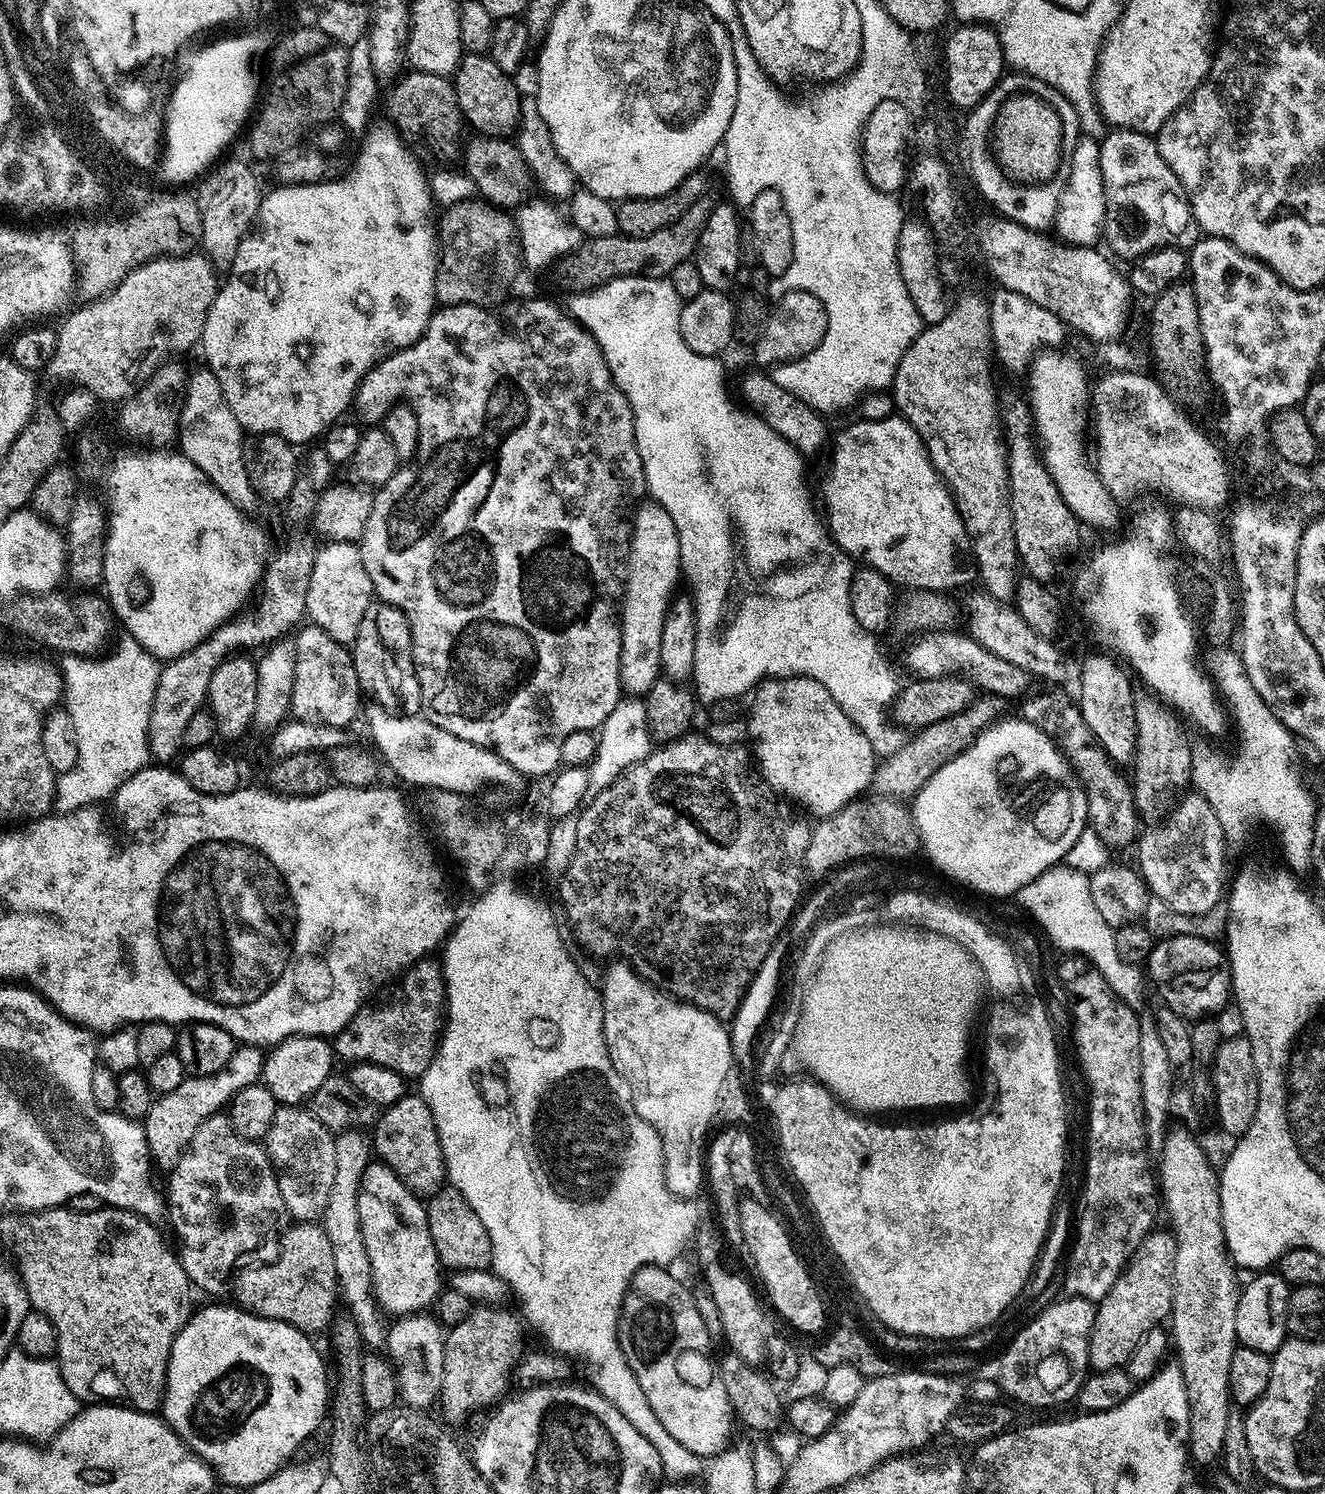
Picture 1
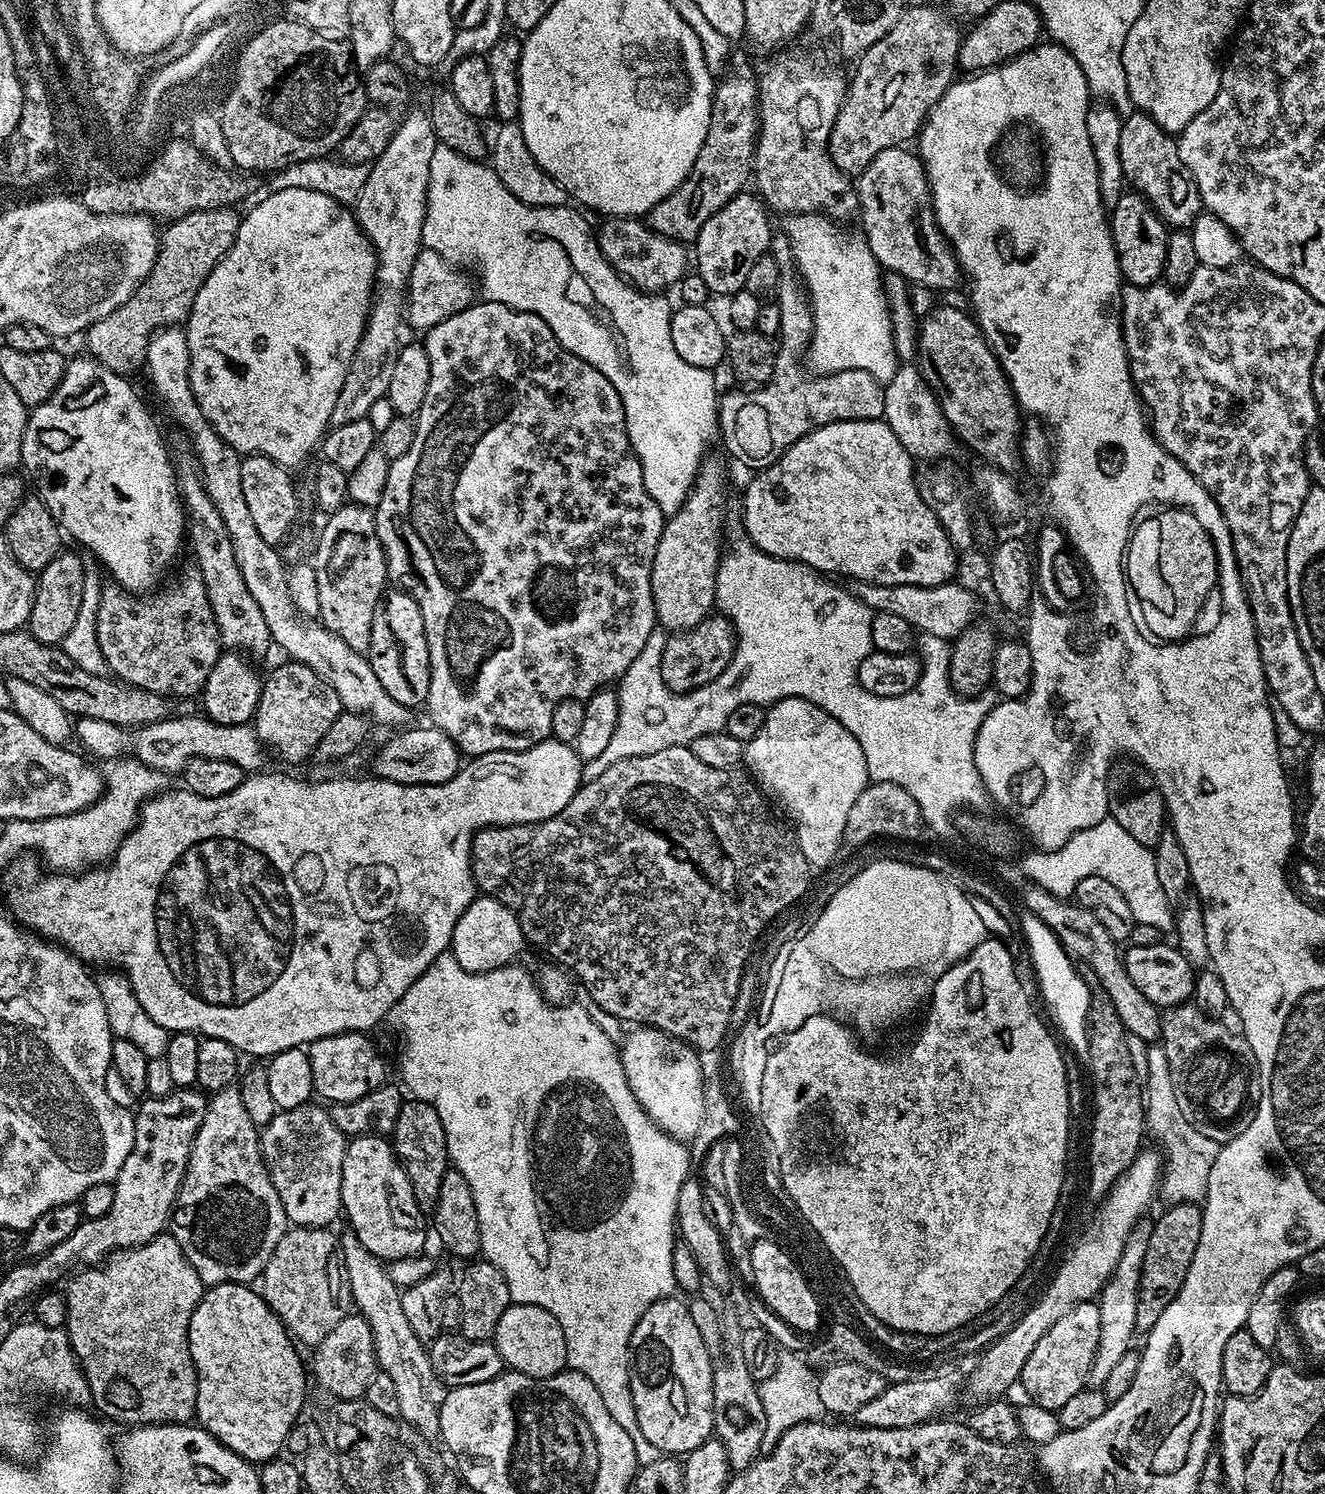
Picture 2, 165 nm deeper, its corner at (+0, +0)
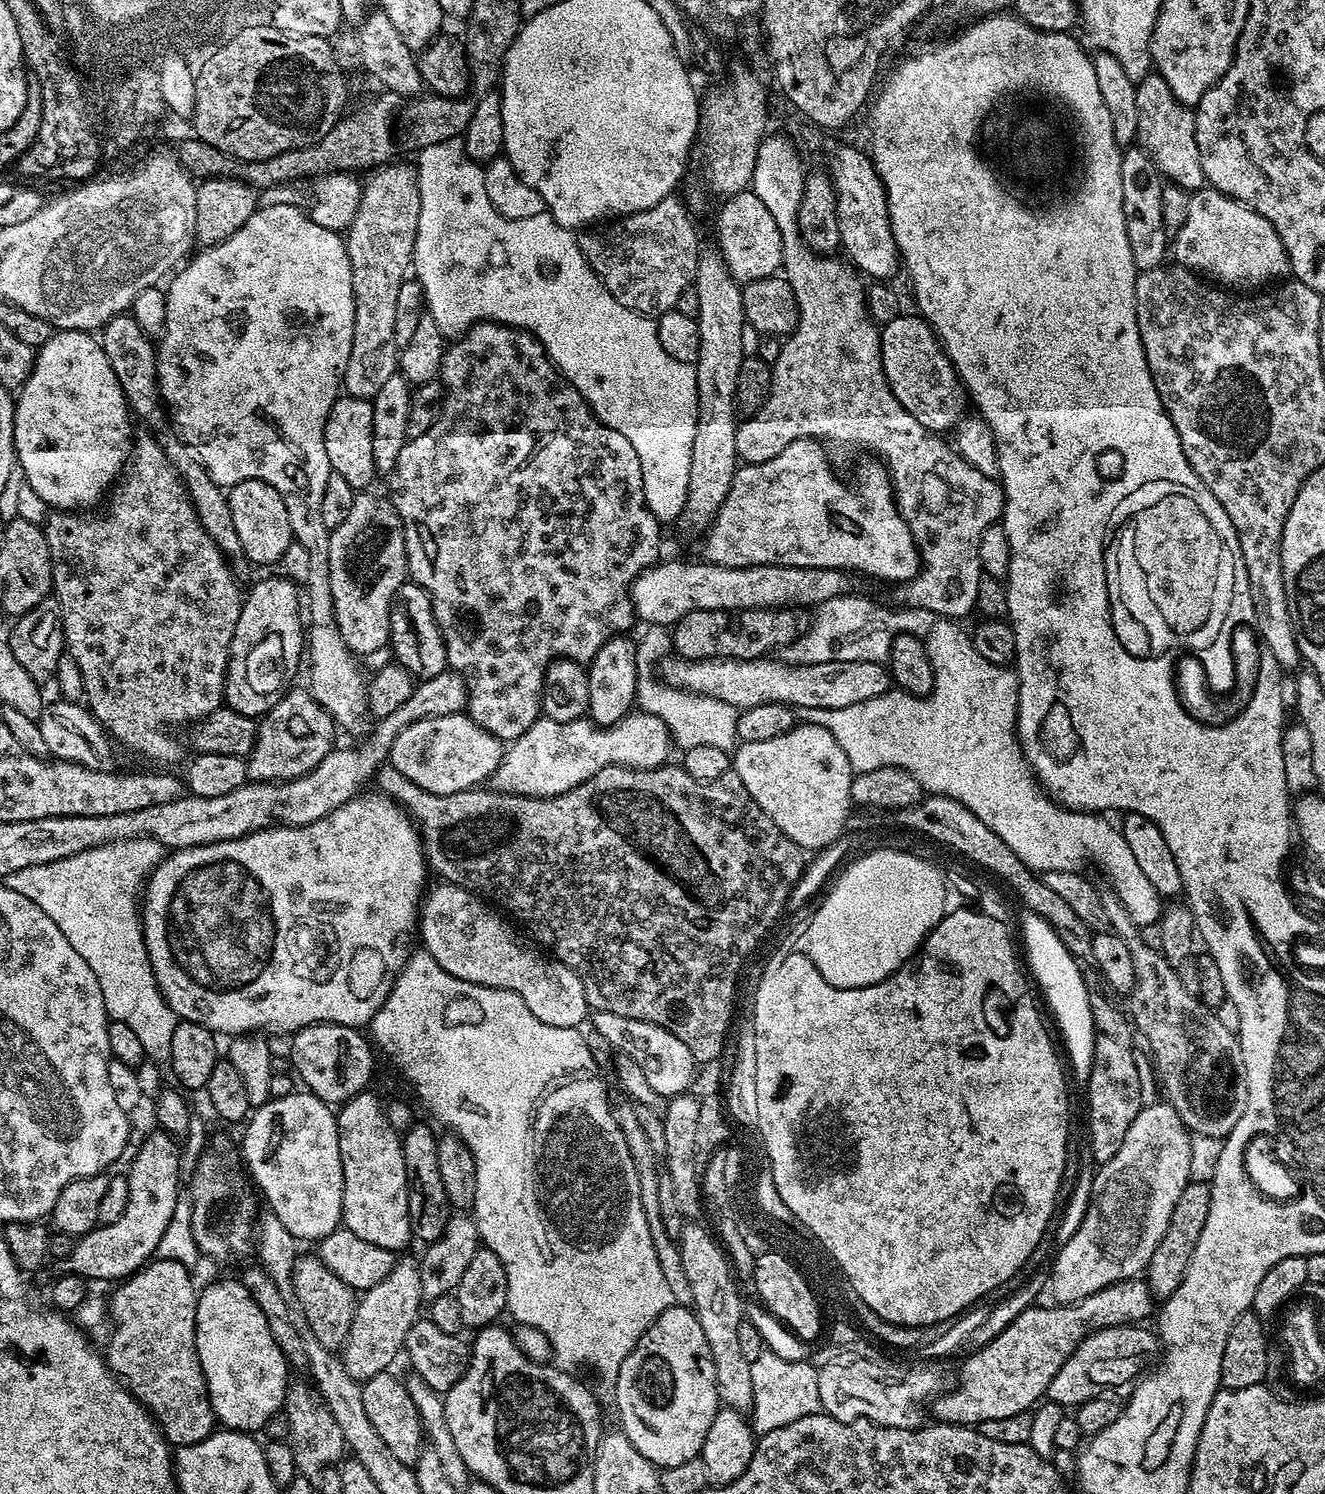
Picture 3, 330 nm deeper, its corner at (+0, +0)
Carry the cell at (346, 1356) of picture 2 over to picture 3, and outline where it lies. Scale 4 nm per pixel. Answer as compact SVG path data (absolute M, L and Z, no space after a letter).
M397 1259L392 1272L386 1274L382 1282L367 1289L356 1301L354 1318L350 1322L350 1334L342 1345L346 1374L363 1382L374 1378L374 1374L389 1371L396 1355L404 1352L406 1334L410 1334L410 1326L416 1324L421 1312L420 1269L417 1261Z

